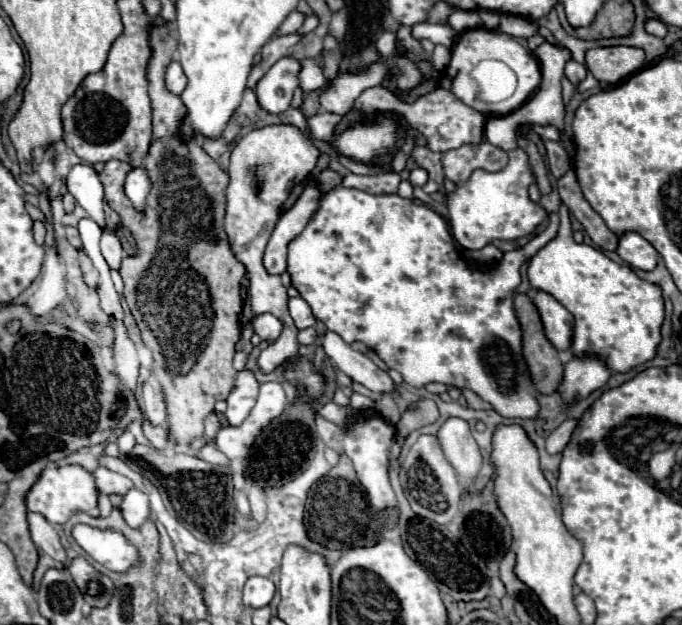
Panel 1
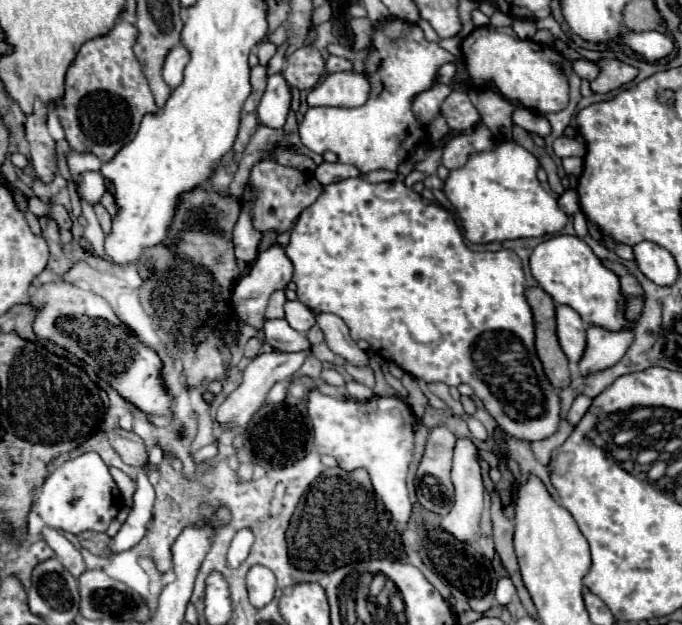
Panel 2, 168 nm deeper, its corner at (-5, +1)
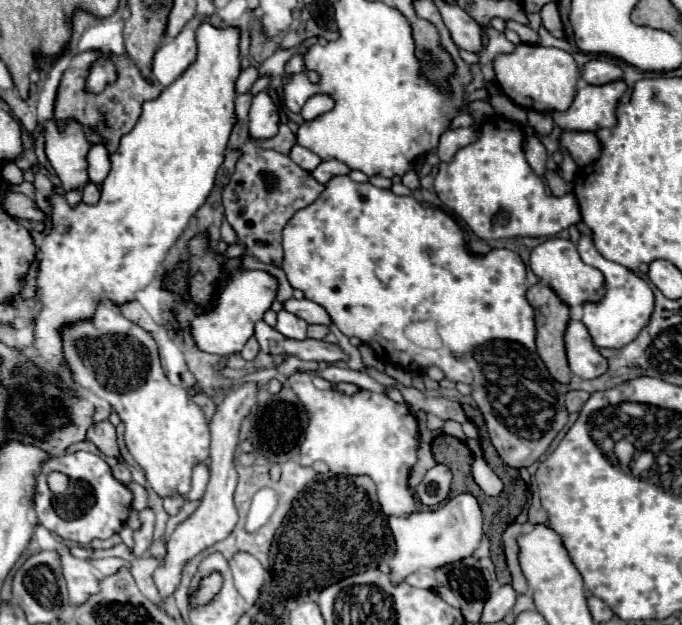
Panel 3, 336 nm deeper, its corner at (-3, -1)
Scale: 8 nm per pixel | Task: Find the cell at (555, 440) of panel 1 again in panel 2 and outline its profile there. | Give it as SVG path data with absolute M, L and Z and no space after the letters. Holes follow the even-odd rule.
M578 396L578 398L574 400L570 412L568 412L568 422L570 422L572 426L576 426L576 424L582 420L582 416L586 414L586 410L588 410L590 404L592 404L592 400L590 400L588 396Z

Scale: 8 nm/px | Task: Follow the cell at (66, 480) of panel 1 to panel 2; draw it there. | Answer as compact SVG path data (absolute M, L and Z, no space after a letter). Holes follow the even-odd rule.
M88 452L74 460L66 460L62 466L54 468L48 474L34 508L44 520L44 524L50 528L58 528L72 534L80 534L84 530L106 532L110 520L122 508L122 498L116 488L116 482L108 472L108 466L96 452Z

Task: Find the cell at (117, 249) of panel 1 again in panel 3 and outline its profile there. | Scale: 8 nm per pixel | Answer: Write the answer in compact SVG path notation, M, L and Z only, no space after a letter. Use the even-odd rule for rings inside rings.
M88 182L88 184L82 188L82 200L84 200L86 204L96 204L98 198L100 198L100 190L98 190L98 186L92 184L92 182Z

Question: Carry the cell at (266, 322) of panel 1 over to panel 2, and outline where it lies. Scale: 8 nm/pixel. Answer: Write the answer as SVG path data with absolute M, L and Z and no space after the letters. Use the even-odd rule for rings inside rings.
M284 318L266 320L262 326L262 332L266 336L266 342L272 348L282 350L282 352L298 352L298 350L304 350L308 346L306 336L292 330Z

